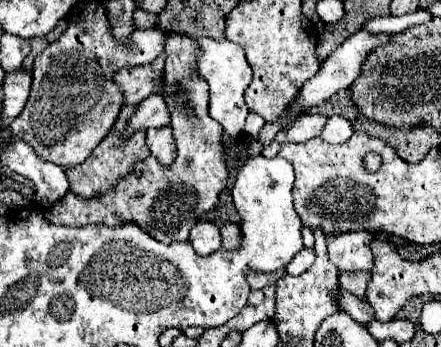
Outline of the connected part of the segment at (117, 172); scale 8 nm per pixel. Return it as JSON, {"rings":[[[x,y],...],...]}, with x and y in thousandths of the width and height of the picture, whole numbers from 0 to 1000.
{"rings":[[[313,375],[308,386],[299,386],[299,398],[290,403],[272,403],[263,386],[245,386],[222,421],[218,432],[204,444],[204,455],[186,473],[186,478],[172,478],[163,490],[150,490],[154,501],[154,519],[159,519],[159,548],[181,565],[181,571],[195,571],[204,576],[209,565],[218,559],[231,559],[236,548],[254,548],[281,507],[290,507],[299,490],[304,490],[304,473],[327,461],[340,438],[336,438],[336,421],[331,421],[331,380],[327,375]]]}

